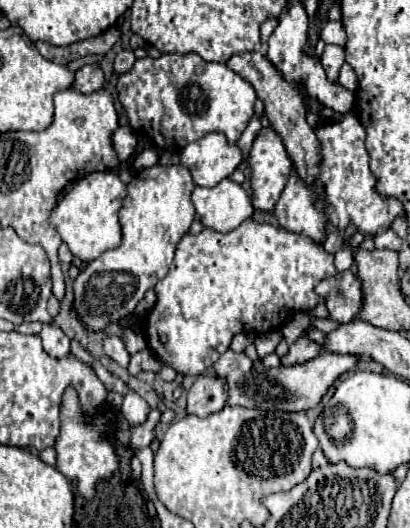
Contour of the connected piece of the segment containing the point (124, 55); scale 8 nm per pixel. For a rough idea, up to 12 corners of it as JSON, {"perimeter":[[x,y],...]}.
{"perimeter":[[131,49],[115,57],[115,73],[125,73],[135,61]]}

